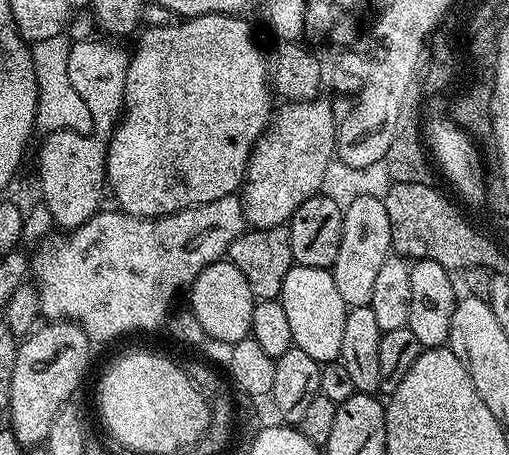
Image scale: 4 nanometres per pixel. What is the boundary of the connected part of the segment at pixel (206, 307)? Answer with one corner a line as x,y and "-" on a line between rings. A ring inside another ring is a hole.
218,261
207,265
203,273
191,284
188,292
191,309
195,317
199,317
199,325
203,325
206,336
210,340
218,339
224,345
232,345
250,338
251,313
255,302
251,293
251,285
247,285
247,277
239,273
239,269
228,261

